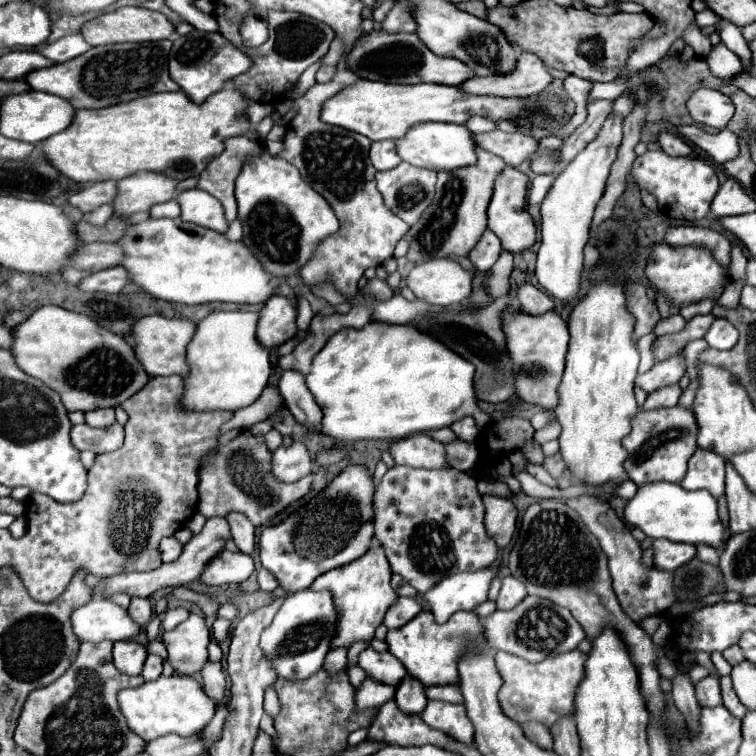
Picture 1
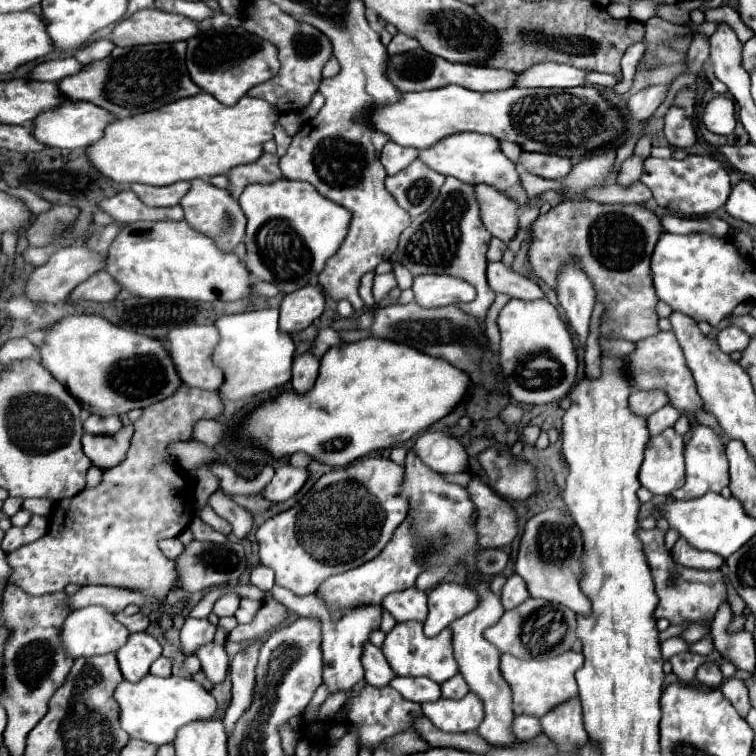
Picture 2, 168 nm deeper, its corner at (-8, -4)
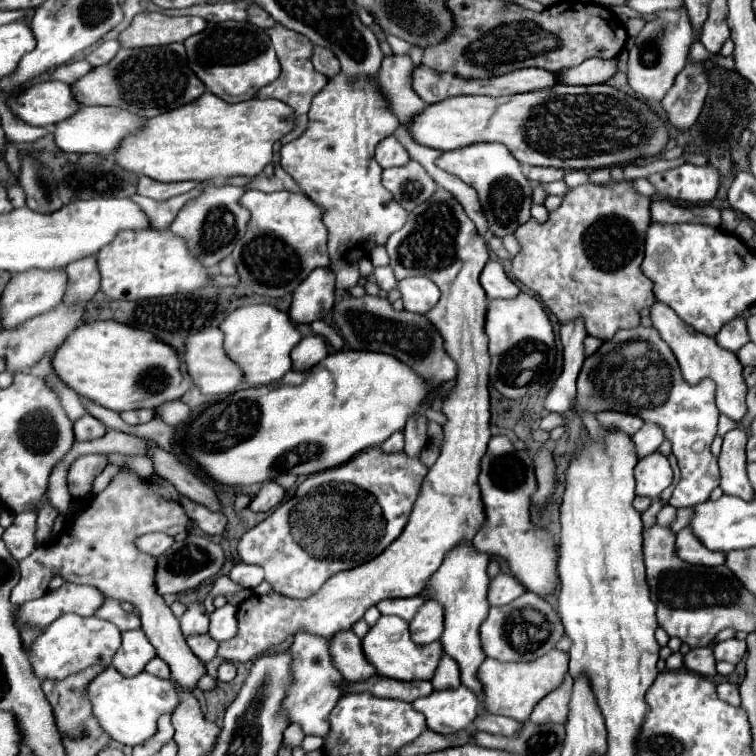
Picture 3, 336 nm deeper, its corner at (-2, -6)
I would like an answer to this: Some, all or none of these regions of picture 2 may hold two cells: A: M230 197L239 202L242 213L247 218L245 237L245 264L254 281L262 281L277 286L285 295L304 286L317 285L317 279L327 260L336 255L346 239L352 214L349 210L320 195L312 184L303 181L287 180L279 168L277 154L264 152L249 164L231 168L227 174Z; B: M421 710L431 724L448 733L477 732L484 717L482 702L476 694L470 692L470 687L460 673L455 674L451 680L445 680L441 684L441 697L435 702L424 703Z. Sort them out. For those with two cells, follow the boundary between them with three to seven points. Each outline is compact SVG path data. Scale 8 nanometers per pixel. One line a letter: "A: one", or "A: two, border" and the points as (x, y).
A: two, border (282, 177), (267, 183), (255, 182), (249, 184), (239, 194), (237, 201)
B: two, border (469, 692), (457, 699), (440, 697)

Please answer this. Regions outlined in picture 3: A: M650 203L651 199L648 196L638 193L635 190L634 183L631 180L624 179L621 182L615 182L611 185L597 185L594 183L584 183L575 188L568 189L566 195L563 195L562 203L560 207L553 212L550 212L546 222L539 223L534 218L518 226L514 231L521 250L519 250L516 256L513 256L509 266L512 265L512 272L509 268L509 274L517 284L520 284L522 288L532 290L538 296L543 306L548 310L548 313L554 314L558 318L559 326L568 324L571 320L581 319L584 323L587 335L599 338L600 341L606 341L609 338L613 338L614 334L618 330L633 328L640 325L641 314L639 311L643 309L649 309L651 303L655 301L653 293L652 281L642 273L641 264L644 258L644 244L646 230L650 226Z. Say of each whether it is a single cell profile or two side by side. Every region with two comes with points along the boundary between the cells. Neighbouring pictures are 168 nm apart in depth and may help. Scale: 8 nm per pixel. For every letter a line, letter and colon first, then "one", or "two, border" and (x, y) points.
A: one

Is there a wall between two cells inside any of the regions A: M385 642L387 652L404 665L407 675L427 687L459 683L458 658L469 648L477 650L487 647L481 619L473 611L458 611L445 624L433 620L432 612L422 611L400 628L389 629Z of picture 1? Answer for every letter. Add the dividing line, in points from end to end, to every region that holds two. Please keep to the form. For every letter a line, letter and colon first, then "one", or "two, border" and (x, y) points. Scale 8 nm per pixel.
A: one

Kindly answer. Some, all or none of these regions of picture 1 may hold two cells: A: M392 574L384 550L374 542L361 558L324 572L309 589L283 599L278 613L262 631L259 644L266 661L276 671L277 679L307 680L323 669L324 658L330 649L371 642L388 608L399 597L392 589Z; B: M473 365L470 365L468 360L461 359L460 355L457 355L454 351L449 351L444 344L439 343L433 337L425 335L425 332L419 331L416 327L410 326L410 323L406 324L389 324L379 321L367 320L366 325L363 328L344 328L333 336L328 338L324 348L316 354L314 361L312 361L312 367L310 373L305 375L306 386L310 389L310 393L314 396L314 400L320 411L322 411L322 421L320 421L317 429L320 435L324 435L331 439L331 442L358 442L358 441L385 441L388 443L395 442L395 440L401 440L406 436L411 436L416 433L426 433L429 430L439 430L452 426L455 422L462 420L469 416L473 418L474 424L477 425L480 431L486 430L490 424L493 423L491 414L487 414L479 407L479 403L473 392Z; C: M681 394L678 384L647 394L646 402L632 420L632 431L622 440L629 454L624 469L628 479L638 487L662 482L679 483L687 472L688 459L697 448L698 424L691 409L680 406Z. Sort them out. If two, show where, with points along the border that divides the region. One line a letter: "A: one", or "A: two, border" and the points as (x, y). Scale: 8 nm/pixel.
A: two, border (309, 589), (325, 590), (331, 596), (335, 607), (335, 627), (328, 642), (329, 649)
B: one
C: two, border (679, 403), (670, 407), (655, 407), (646, 410), (640, 408)

